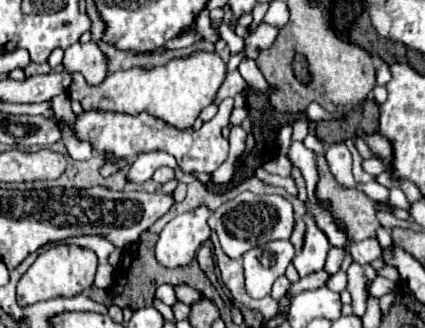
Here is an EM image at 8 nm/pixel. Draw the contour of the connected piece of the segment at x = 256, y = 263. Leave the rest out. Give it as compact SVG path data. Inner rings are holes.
M276 240L256 246L244 254L244 284L250 298L264 298L270 294L276 278L284 276L286 266L294 258L290 240Z

